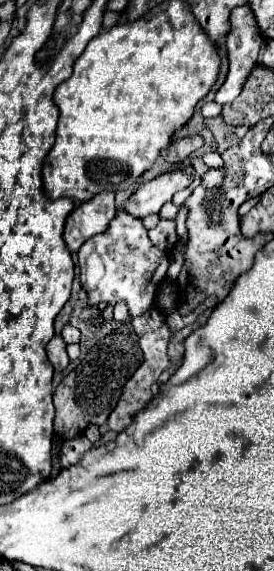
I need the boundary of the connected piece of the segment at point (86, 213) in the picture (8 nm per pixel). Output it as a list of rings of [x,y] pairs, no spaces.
[[[114,192],[96,194],[90,202],[80,204],[66,220],[64,226],[64,240],[68,250],[78,254],[80,246],[92,238],[94,234],[102,234],[108,230],[110,220],[116,216],[116,204],[114,204]]]

